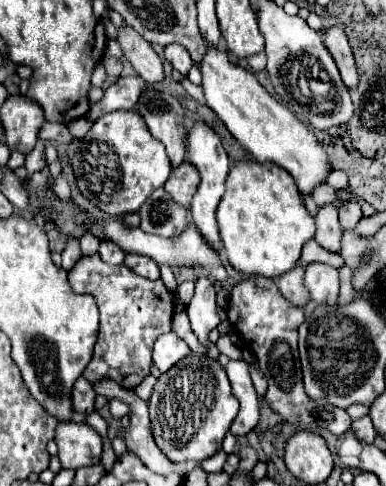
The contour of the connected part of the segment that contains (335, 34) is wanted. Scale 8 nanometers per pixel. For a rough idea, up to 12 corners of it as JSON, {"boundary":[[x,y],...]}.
{"boundary":[[341,27],[323,35],[341,79],[349,89],[359,85],[351,45]]}

